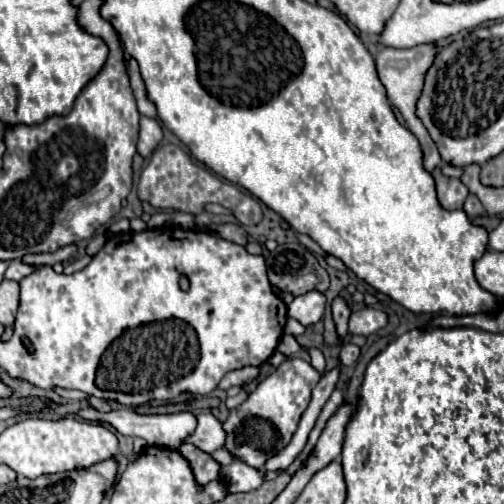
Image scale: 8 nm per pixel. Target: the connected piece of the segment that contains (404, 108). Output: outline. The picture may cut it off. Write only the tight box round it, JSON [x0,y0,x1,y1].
[376,44,442,172]

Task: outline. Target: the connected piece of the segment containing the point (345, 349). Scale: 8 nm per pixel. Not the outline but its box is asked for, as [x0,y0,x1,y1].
[338,344,360,366]

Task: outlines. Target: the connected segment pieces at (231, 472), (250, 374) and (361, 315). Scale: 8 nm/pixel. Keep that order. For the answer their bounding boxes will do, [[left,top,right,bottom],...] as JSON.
[[218,462,264,494],[218,368,258,390],[350,308,386,336]]

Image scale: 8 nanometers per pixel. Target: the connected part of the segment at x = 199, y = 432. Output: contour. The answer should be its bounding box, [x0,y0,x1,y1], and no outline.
[184,414,224,454]

